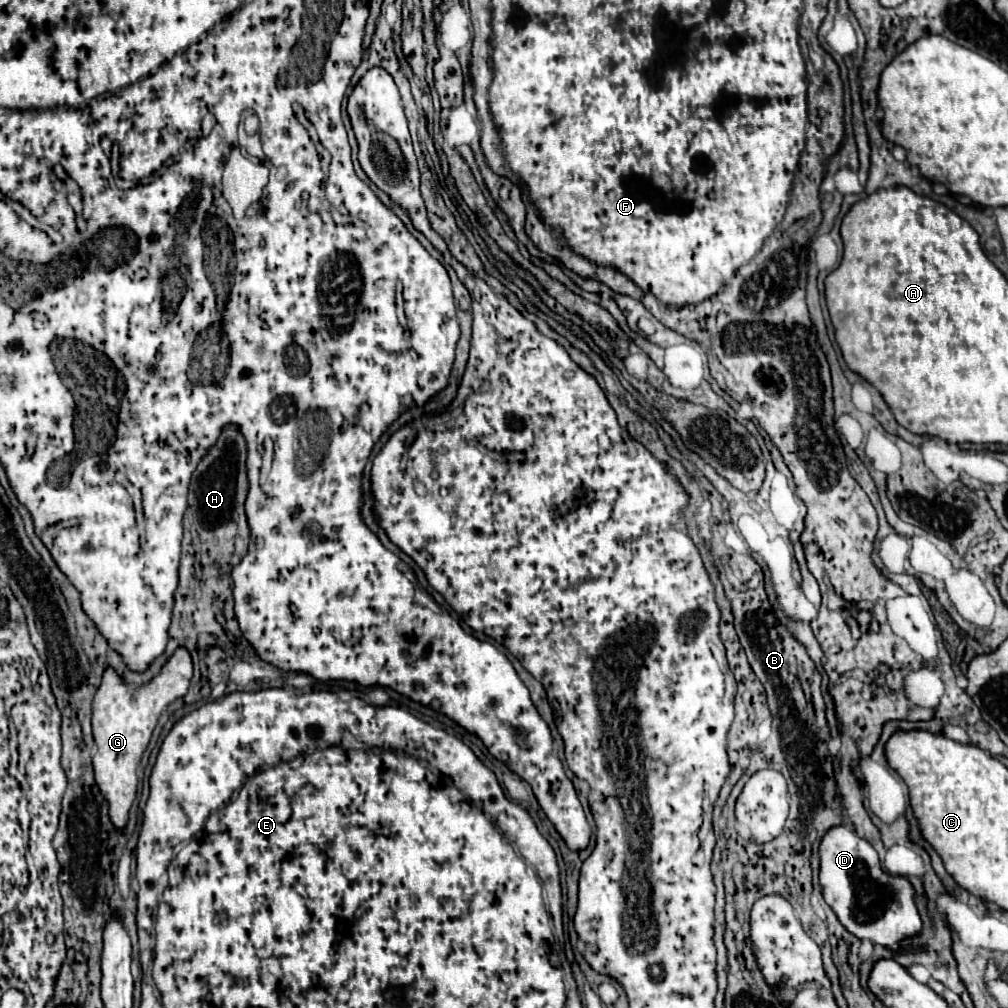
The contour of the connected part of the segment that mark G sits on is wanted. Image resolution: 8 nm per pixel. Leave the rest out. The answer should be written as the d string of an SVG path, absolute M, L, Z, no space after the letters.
M179 647L167 661L167 665L161 669L161 673L147 685L141 685L141 689L135 695L127 693L125 683L121 681L121 677L117 677L117 673L113 673L113 669L105 671L103 681L93 699L91 725L97 745L97 753L93 757L93 773L101 795L109 803L109 819L115 825L115 829L123 829L127 823L129 807L133 805L137 795L137 765L141 763L143 751L149 745L159 715L175 699L185 697L191 677L193 663L187 649L183 647Z

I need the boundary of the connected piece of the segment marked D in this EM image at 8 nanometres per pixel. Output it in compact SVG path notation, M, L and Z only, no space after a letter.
M837 825L825 831L819 843L819 883L823 899L835 911L841 925L859 939L897 949L905 937L921 931L915 893L907 879L893 877L881 869L877 851L849 827Z

